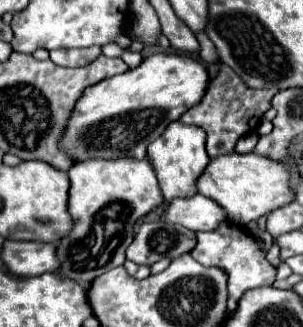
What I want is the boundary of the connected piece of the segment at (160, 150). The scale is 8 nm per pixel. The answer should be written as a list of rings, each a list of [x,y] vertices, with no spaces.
[[[173,121],[161,137],[157,137],[149,147],[147,147],[147,157],[155,169],[159,187],[163,197],[175,199],[175,197],[191,197],[195,195],[195,179],[201,175],[201,171],[209,163],[209,155],[205,151],[205,141],[207,133],[197,127],[197,125],[187,125],[181,121]]]

